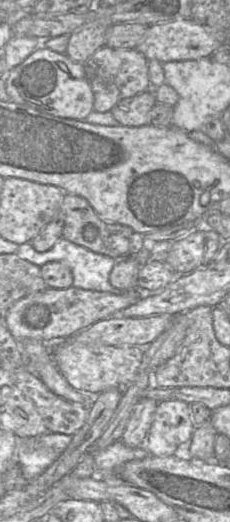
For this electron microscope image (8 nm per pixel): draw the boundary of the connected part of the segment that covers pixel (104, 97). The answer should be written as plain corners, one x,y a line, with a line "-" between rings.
103,46
95,51
84,63
86,78
91,86
97,112
110,111
120,100
132,97
150,89
149,60
137,49
118,49

